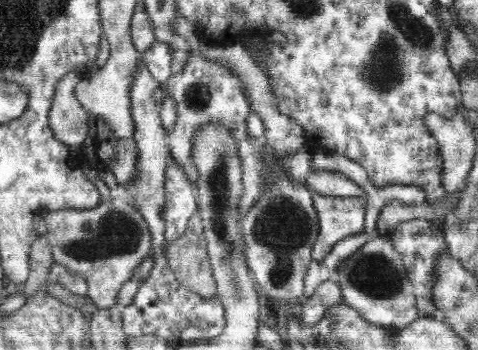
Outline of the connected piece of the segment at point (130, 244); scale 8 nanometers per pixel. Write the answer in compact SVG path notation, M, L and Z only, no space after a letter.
M126 197L104 199L92 209L48 209L41 217L47 223L45 235L55 263L86 280L87 293L98 308L110 309L117 304L118 291L152 251L148 224Z

